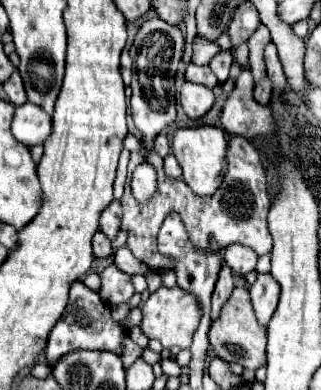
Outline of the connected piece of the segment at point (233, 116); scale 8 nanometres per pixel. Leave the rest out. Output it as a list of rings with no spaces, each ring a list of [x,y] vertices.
[[[248,63],[240,73],[236,87],[224,105],[222,125],[228,133],[242,135],[242,137],[254,137],[258,129],[260,129],[260,135],[276,137],[276,127],[274,127],[270,107],[264,107],[254,101],[252,87],[254,87],[254,79]]]

